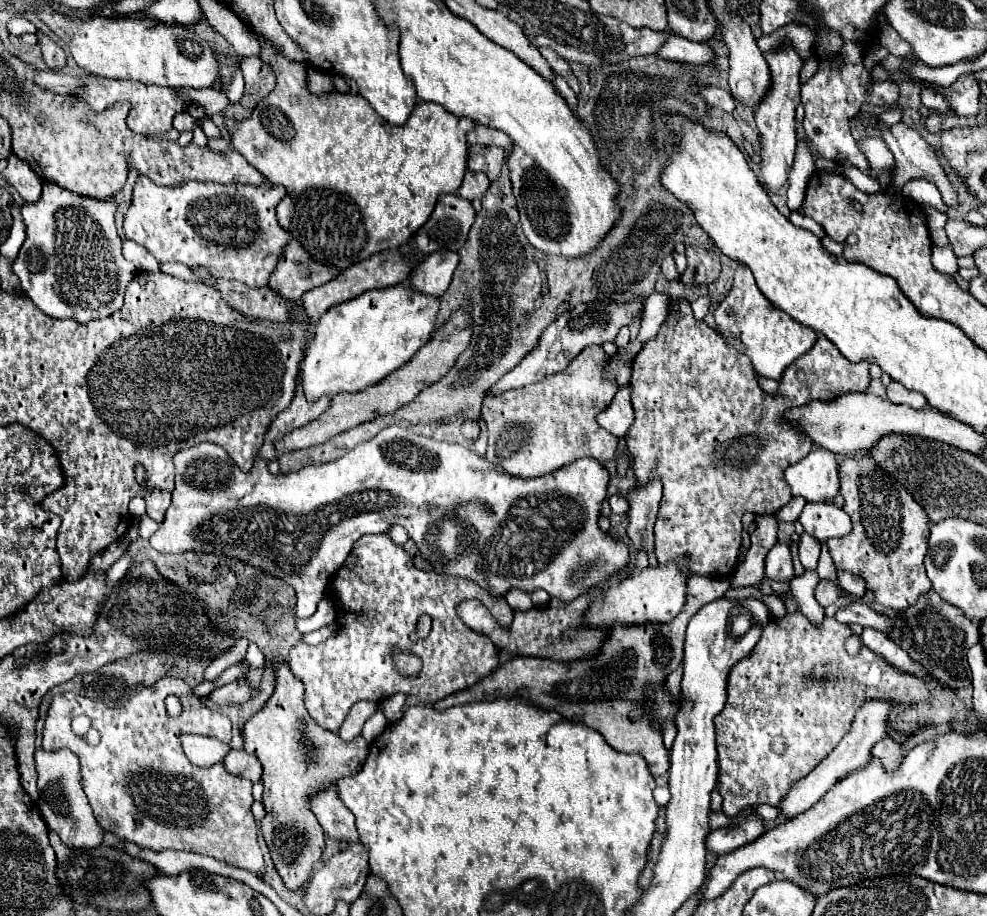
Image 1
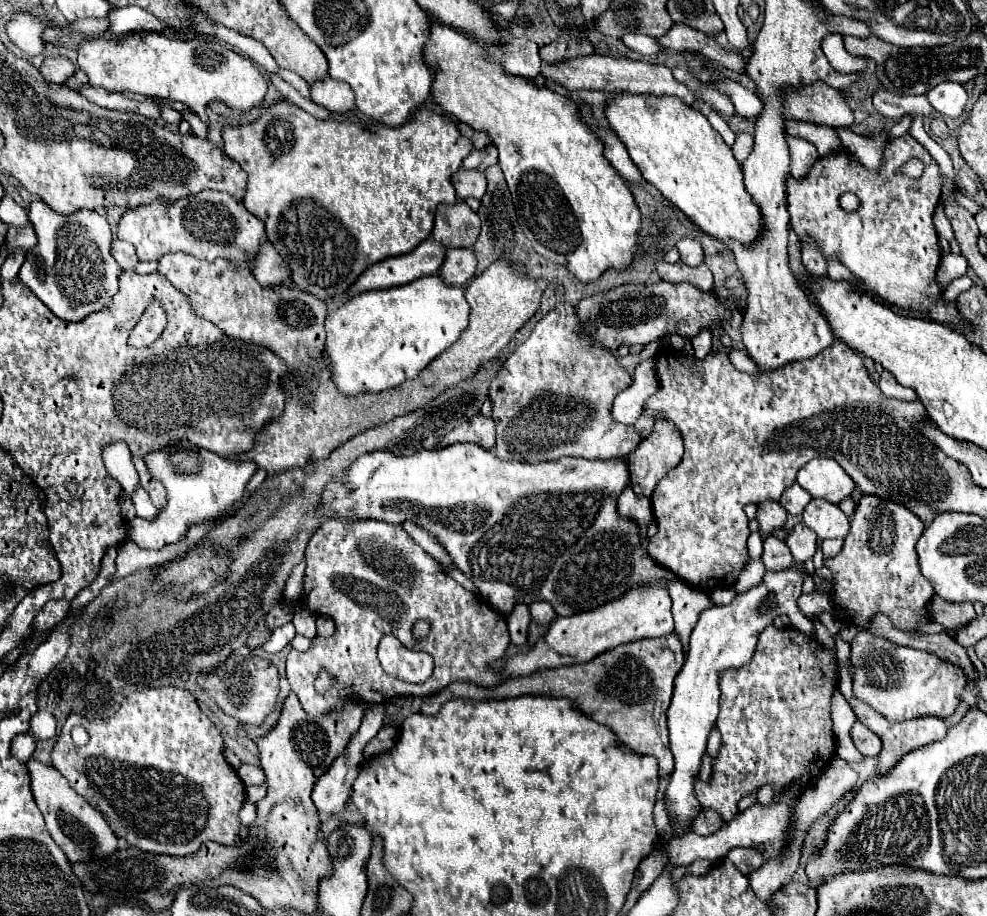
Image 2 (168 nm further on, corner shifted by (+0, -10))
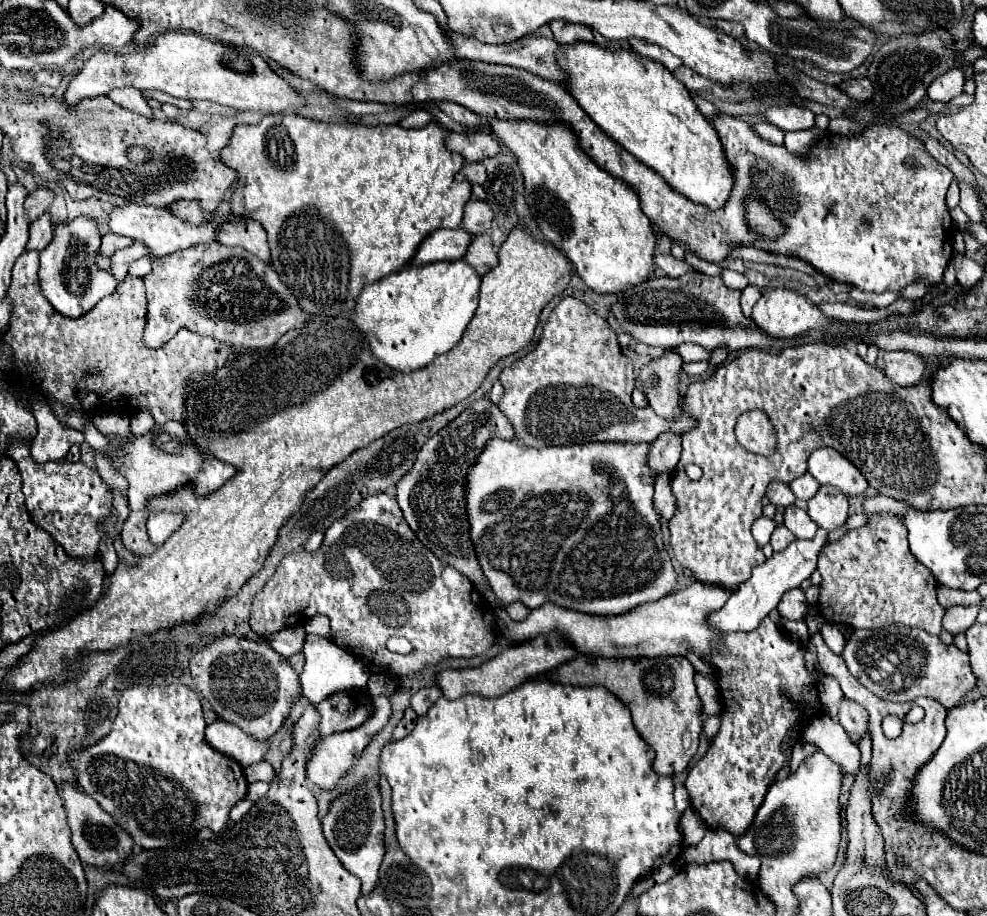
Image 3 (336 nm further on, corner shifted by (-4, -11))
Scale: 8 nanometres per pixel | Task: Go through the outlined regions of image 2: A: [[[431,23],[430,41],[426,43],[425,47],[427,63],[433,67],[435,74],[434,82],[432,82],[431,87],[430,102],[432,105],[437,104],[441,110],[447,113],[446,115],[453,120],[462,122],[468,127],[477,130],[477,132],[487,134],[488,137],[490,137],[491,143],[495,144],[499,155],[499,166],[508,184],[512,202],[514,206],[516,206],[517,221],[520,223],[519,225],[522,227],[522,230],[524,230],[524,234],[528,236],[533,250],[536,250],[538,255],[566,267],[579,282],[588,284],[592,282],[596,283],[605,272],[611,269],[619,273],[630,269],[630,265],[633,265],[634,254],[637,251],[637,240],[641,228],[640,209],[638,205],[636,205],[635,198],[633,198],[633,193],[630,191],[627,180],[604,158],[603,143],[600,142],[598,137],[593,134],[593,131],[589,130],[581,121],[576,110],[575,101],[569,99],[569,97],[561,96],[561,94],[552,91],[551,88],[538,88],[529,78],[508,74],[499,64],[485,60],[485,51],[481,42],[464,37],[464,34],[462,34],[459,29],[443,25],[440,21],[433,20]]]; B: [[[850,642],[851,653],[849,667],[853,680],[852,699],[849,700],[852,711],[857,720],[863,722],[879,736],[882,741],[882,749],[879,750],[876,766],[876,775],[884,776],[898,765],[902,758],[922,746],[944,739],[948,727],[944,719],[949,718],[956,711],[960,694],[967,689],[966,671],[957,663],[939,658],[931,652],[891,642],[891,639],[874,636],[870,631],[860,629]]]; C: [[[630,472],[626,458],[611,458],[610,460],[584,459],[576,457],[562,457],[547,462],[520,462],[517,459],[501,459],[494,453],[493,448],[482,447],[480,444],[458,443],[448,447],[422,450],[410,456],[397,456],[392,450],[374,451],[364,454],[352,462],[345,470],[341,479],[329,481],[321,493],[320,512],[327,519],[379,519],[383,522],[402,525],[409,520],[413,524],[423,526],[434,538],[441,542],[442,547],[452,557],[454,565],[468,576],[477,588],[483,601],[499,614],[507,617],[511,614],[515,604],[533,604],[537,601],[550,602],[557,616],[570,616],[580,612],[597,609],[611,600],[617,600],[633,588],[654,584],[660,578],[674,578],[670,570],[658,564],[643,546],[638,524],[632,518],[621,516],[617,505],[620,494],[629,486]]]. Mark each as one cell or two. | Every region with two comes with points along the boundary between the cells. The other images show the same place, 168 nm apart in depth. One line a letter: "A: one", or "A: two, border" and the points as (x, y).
A: one
B: two, border (854, 695), (892, 720), (907, 720), (919, 714), (932, 714), (943, 719)
C: one

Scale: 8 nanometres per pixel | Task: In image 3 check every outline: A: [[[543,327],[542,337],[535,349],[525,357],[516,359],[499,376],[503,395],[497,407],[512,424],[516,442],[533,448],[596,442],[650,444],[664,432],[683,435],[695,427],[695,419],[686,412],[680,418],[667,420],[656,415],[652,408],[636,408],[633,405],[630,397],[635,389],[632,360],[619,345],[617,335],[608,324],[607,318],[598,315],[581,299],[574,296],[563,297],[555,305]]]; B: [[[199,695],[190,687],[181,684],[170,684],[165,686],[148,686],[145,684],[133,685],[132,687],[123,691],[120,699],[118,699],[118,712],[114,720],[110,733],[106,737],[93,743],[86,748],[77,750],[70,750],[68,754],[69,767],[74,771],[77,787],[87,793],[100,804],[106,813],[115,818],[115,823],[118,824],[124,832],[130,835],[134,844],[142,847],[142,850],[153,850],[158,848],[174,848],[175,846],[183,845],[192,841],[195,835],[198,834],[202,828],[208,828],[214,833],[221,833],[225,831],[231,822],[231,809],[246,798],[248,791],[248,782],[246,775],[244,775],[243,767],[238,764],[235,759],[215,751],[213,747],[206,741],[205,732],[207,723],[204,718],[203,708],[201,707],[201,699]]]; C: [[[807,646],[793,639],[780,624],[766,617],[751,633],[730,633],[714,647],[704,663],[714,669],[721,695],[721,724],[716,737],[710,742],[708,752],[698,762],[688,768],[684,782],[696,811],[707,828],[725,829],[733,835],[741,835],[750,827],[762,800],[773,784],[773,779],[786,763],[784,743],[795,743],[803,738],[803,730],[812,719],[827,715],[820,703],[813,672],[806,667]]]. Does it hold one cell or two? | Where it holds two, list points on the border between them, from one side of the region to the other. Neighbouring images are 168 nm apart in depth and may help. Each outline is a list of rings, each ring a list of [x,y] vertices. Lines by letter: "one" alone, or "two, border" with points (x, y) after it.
A: one
B: one
C: one

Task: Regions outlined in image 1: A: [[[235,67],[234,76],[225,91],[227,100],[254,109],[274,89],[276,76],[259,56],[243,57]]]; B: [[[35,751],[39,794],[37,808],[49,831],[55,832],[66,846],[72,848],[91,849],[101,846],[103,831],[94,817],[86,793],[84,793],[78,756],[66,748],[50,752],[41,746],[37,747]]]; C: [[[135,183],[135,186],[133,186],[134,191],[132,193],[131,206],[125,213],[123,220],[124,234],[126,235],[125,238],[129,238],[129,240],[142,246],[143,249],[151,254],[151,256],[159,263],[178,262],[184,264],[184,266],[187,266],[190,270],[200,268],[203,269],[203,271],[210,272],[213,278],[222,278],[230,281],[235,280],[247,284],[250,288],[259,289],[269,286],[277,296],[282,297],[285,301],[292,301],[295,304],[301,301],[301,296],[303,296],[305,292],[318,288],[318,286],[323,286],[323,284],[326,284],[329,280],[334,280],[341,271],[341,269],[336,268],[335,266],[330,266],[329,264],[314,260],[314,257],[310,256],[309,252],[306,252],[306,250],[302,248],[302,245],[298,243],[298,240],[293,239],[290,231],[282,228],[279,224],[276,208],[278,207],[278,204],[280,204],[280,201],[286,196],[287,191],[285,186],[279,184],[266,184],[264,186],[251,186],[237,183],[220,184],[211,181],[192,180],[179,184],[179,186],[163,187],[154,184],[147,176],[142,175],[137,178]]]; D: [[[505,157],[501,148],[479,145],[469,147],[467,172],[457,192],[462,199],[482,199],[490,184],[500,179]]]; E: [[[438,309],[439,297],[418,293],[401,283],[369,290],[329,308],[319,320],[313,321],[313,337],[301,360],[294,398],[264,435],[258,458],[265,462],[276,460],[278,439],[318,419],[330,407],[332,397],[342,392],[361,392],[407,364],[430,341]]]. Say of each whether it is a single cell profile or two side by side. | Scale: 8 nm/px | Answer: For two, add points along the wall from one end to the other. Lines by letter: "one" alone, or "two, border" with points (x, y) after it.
A: two, border (241, 63), (239, 67), (243, 78), (244, 91), (241, 100), (238, 102)
B: one
C: two, border (293, 239), (284, 248), (276, 267), (269, 276), (268, 285)
D: two, border (467, 169), (482, 172), (491, 182)
E: two, border (298, 386), (302, 389), (302, 395), (310, 403), (315, 402), (325, 394), (331, 397)

